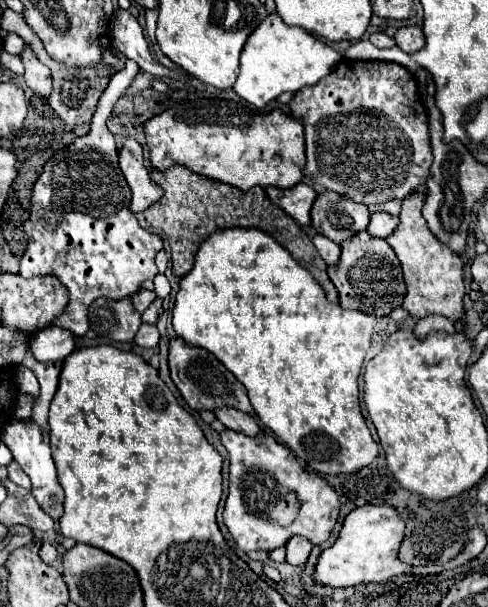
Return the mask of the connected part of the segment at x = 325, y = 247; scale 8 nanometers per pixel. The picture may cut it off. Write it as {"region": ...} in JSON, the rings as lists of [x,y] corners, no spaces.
{"region":[[[316,234],[316,236],[312,238],[312,242],[314,242],[316,250],[320,252],[320,256],[324,258],[326,264],[334,264],[334,262],[338,262],[338,258],[340,258],[340,246],[338,246],[336,242],[328,240],[328,238],[322,236],[322,234]]]}

